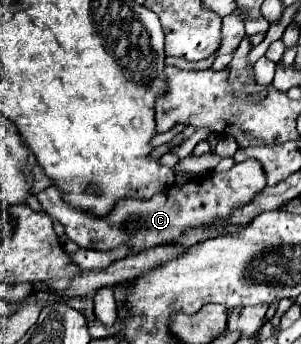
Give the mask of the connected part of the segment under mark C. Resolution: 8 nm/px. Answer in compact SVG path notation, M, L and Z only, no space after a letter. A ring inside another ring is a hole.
M245 160L243 164L235 164L229 172L221 172L201 180L195 178L181 190L173 186L167 192L161 192L159 196L153 196L151 200L123 200L123 204L119 204L119 208L115 208L115 212L111 212L111 216L105 218L95 218L91 214L77 212L75 208L63 202L59 190L55 190L53 186L41 190L37 198L45 208L45 212L63 224L67 238L73 240L77 246L109 252L115 250L119 244L129 242L131 252L137 254L141 250L167 244L179 238L189 228L207 224L215 218L227 218L233 208L247 204L263 188L265 188L263 168L259 168L259 162L255 160Z

